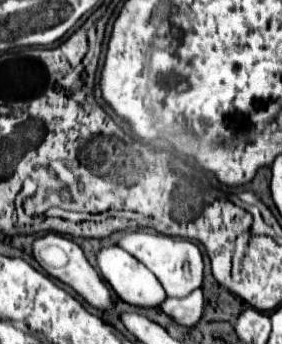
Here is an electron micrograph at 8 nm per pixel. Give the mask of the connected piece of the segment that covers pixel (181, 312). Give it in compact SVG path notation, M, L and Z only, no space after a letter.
M195 289L193 293L189 293L187 297L167 297L163 303L161 303L161 309L171 317L175 319L179 325L185 325L185 327L191 327L195 325L201 315L203 315L203 291L201 289Z

